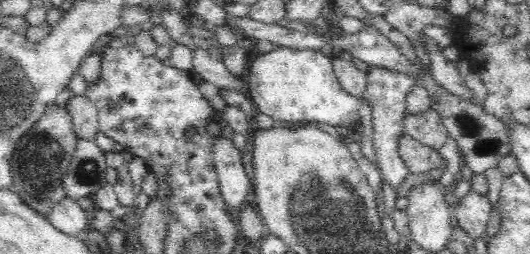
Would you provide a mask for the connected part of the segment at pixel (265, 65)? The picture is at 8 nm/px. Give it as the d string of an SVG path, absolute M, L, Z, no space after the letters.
M275 47L271 52L259 55L246 73L247 96L255 106L256 112L266 114L276 121L285 124L287 122L306 122L347 127L349 124L358 123L359 110L362 100L351 96L340 85L339 79L333 68L332 58L324 54L324 50L315 50L312 47Z

